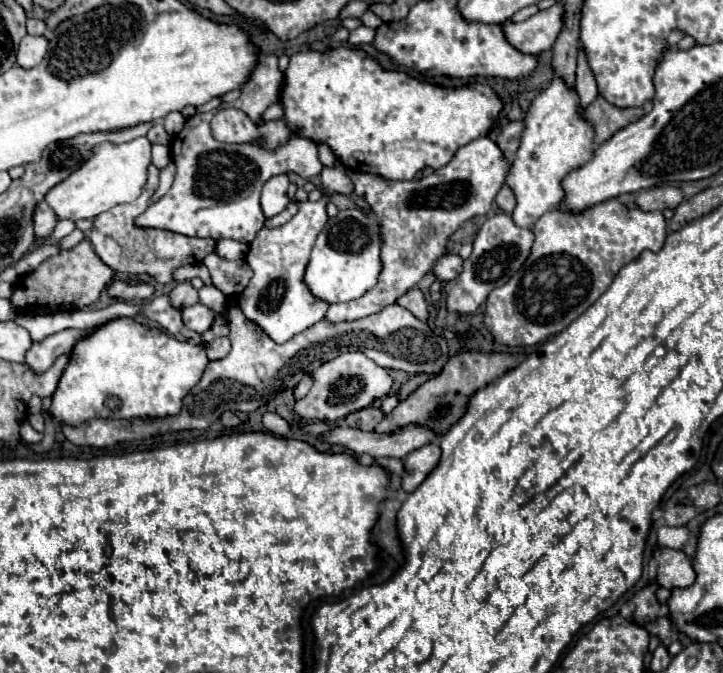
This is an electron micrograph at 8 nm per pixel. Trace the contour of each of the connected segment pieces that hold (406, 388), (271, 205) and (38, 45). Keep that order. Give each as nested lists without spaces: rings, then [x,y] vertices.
[[[414,374],[414,376],[410,376],[402,386],[400,386],[400,390],[398,390],[398,400],[402,402],[408,394],[412,394],[420,384],[424,384],[428,378],[432,378],[432,376],[424,376],[424,374]]]
[[[286,174],[272,176],[272,180],[268,180],[268,184],[264,184],[262,196],[260,196],[260,206],[262,206],[266,218],[280,214],[286,208],[286,204],[290,202],[288,184],[290,182],[288,182]]]
[[[24,36],[16,52],[16,64],[22,68],[36,66],[48,50],[48,40],[44,36]]]

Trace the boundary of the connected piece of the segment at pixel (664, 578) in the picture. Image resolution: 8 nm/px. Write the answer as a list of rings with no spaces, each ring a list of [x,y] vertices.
[[[656,548],[652,558],[658,562],[656,582],[668,590],[672,588],[686,588],[692,586],[696,580],[694,568],[682,550],[670,548]]]

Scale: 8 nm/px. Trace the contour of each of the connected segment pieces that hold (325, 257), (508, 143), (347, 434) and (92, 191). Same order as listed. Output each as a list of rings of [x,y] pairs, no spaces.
[[[344,210],[334,218],[328,218],[326,226],[320,230],[316,244],[312,248],[312,256],[308,260],[308,268],[304,272],[304,282],[308,290],[328,304],[348,302],[364,296],[378,282],[378,274],[382,270],[380,262],[380,230],[378,220],[360,210]]]
[[[520,120],[508,122],[508,124],[502,128],[502,132],[498,134],[498,138],[496,138],[496,144],[498,144],[498,148],[502,150],[504,160],[508,160],[508,162],[512,162],[514,156],[516,156],[516,150],[518,150],[518,144],[520,144],[522,128],[524,128],[524,126],[522,126]]]
[[[336,426],[326,436],[322,436],[328,444],[340,444],[356,454],[370,454],[372,458],[380,456],[392,456],[392,458],[404,458],[412,450],[436,442],[438,436],[434,436],[428,428],[420,426],[404,426],[392,434],[378,434],[378,432],[364,432],[354,430],[348,426]]]
[[[136,138],[126,144],[98,144],[88,162],[80,170],[72,172],[62,184],[56,184],[48,194],[46,202],[56,212],[58,220],[80,220],[94,218],[118,204],[132,202],[140,196],[146,184],[146,168],[150,164],[150,142],[146,138]]]

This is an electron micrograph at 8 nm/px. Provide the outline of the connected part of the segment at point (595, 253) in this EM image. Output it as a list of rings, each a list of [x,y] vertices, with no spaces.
[[[606,200],[592,206],[582,214],[566,214],[562,210],[546,212],[532,228],[536,234],[532,254],[504,286],[494,288],[486,300],[484,326],[490,330],[494,340],[502,346],[534,346],[562,332],[572,320],[576,320],[586,308],[590,308],[612,284],[614,276],[622,266],[636,260],[640,252],[658,252],[666,238],[666,220],[662,212],[642,212],[640,208],[626,208],[620,200]]]

